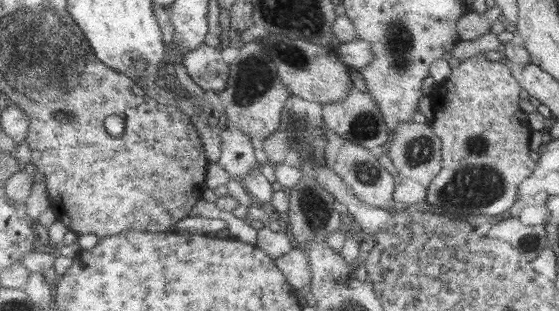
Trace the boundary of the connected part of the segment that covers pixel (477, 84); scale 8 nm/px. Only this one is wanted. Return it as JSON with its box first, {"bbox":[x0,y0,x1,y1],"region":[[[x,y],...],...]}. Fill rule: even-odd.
{"bbox":[427,53,537,216],"region":[[[483,53],[473,55],[453,67],[451,77],[440,84],[438,95],[432,98],[435,114],[432,126],[443,141],[443,168],[428,187],[427,203],[437,206],[441,212],[451,212],[449,216],[499,216],[515,206],[518,186],[537,168],[537,161],[529,154],[532,129],[527,112],[519,108],[521,88],[509,66],[489,60]]]}

